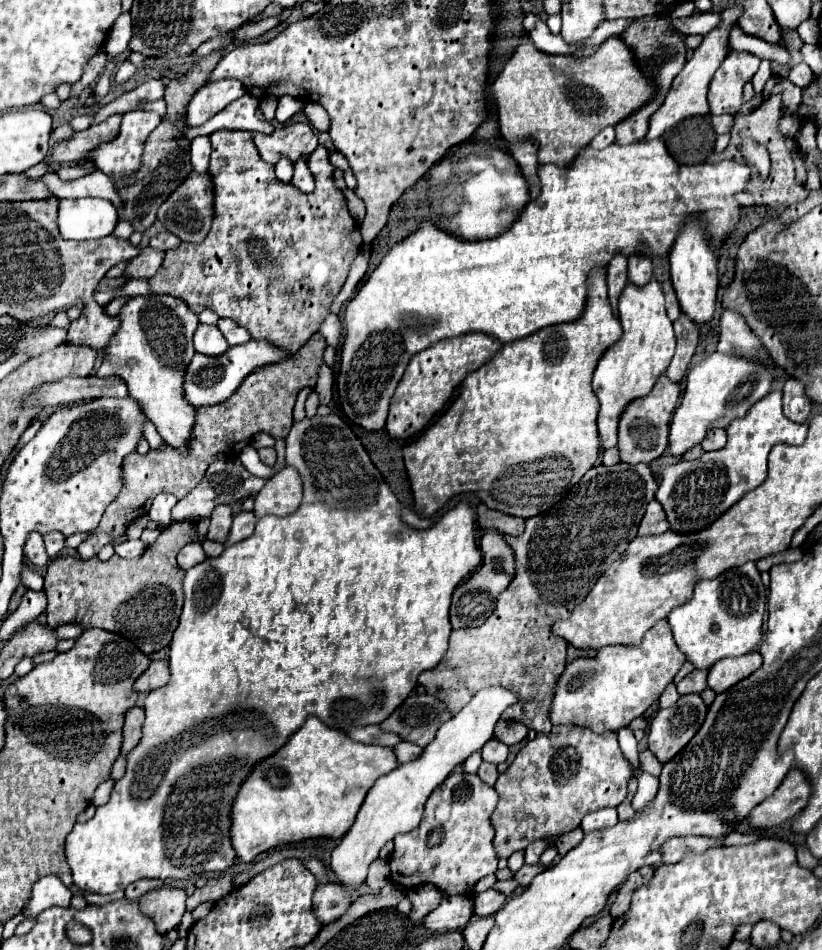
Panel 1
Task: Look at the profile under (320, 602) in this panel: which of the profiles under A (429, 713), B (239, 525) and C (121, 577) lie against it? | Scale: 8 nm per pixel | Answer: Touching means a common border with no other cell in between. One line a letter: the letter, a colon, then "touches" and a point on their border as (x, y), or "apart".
A: touches (397, 707)
B: touches (246, 537)
C: touches (182, 608)

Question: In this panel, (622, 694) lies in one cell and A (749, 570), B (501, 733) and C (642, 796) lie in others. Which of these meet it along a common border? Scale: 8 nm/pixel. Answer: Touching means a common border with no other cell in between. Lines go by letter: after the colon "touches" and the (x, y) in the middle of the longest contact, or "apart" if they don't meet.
A: touches (675, 640)
B: apart
C: apart

